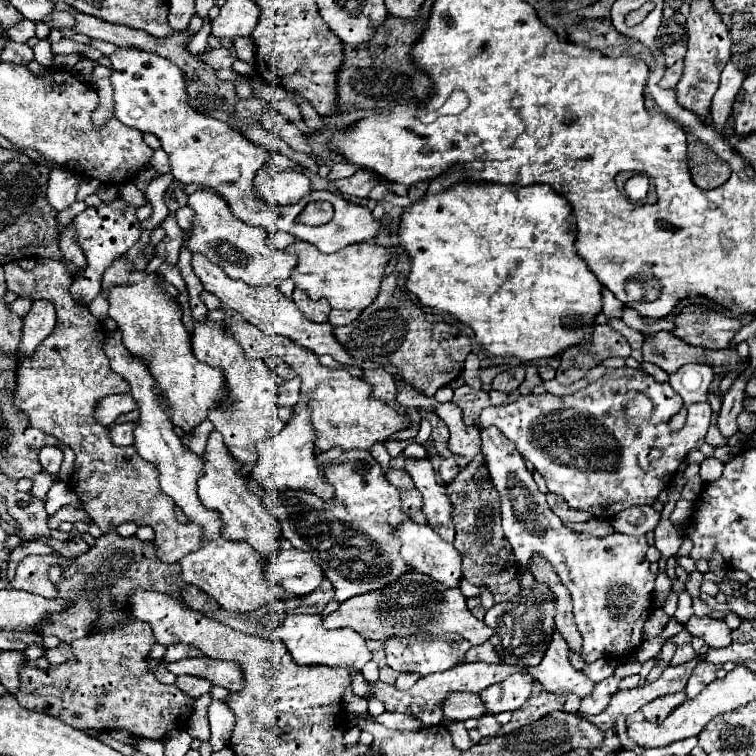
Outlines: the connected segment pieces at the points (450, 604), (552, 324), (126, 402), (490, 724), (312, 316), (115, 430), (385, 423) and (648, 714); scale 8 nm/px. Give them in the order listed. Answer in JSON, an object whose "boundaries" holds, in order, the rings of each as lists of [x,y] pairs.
{"boundaries":[[[[415,570],[409,572],[409,576],[405,574],[401,582],[387,586],[385,590],[359,594],[345,600],[323,622],[325,628],[355,628],[365,640],[387,640],[391,636],[401,636],[401,634],[447,636],[459,632],[471,644],[479,644],[479,642],[487,642],[493,636],[493,630],[467,610],[465,596],[461,594],[459,588],[445,588],[437,584],[437,580],[419,574]]],[[[459,182],[449,190],[443,190],[435,196],[423,196],[417,200],[413,206],[405,208],[401,226],[399,226],[399,238],[401,246],[407,250],[411,256],[411,274],[407,282],[407,290],[413,292],[419,302],[425,308],[433,308],[439,312],[447,312],[455,318],[459,318],[463,324],[471,326],[475,330],[477,342],[491,354],[495,356],[513,356],[519,360],[537,360],[537,358],[549,358],[557,356],[569,348],[579,348],[583,342],[589,342],[593,336],[593,326],[595,318],[603,310],[603,284],[597,280],[597,276],[585,266],[581,256],[577,256],[575,250],[575,238],[577,238],[577,228],[573,234],[573,208],[569,202],[565,202],[565,196],[559,196],[551,186],[547,184],[531,184],[531,186],[501,186],[501,184],[473,184],[473,182]]],[[[115,394],[101,400],[95,414],[103,426],[111,426],[119,416],[137,410],[137,402],[133,402],[131,394]]],[[[485,716],[485,718],[479,718],[479,732],[489,738],[489,736],[495,736],[499,732],[501,724],[495,720],[495,716]]],[[[295,288],[293,292],[293,302],[299,306],[299,310],[313,322],[327,322],[329,316],[329,302],[327,300],[309,300],[309,296],[305,296],[305,292],[301,292],[299,288]]],[[[125,422],[125,424],[113,424],[111,426],[111,438],[115,446],[131,446],[133,444],[133,428],[135,422]]],[[[239,322],[233,326],[227,326],[227,332],[235,336],[235,340],[243,346],[247,358],[269,358],[269,356],[281,356],[301,378],[301,394],[311,394],[313,400],[309,404],[313,426],[317,430],[317,452],[327,452],[335,446],[343,450],[369,450],[377,442],[389,440],[395,432],[407,430],[411,426],[411,418],[405,412],[395,410],[391,404],[383,400],[371,398],[371,384],[349,374],[343,368],[325,368],[319,364],[317,354],[309,352],[307,348],[301,348],[293,344],[289,338],[283,336],[265,336],[259,328],[255,328],[249,322]]],[[[677,692],[677,694],[669,694],[669,696],[661,696],[657,700],[653,700],[651,704],[647,704],[643,708],[645,718],[651,722],[661,722],[665,720],[665,716],[669,716],[669,712],[673,712],[673,708],[681,706],[681,702],[687,700],[685,692]]]]}

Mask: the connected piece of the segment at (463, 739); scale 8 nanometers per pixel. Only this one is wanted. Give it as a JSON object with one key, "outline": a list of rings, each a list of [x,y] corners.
{"outline":[[[453,722],[453,724],[447,726],[447,730],[451,732],[453,742],[455,742],[457,748],[471,748],[473,746],[473,742],[471,742],[471,738],[469,738],[467,728],[463,726],[463,722]]]}

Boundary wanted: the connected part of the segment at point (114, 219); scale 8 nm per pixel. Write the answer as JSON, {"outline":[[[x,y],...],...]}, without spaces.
{"outline":[[[117,196],[109,204],[99,204],[99,206],[87,208],[83,214],[75,216],[77,242],[83,248],[83,254],[87,259],[87,267],[83,275],[76,277],[70,286],[71,295],[77,304],[89,306],[95,300],[95,296],[101,290],[101,274],[103,274],[103,270],[107,266],[111,266],[115,258],[123,256],[139,240],[141,224],[135,218],[135,210],[137,210],[135,206],[127,204],[125,200],[121,200]]]}

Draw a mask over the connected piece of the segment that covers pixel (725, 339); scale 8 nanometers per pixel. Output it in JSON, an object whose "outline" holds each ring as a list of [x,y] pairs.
{"outline":[[[685,306],[681,310],[681,314],[677,316],[677,328],[675,328],[675,336],[685,340],[687,344],[693,346],[703,346],[703,348],[727,348],[731,338],[737,334],[737,330],[741,328],[739,320],[727,318],[725,314],[711,310],[707,306]]]}

